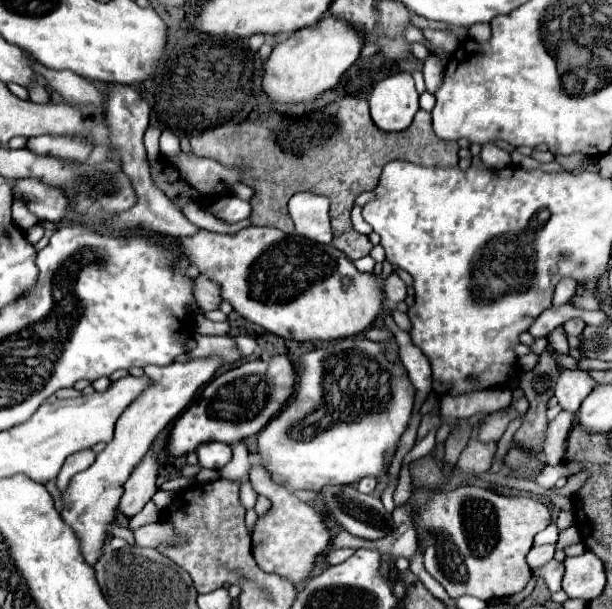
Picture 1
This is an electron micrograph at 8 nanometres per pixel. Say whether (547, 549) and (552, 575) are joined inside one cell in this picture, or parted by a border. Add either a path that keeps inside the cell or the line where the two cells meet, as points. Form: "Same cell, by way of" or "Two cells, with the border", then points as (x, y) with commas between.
Two cells, with the border (539, 569), (542, 569), (542, 566), (545, 566), (547, 563), (550, 563), (554, 559)

